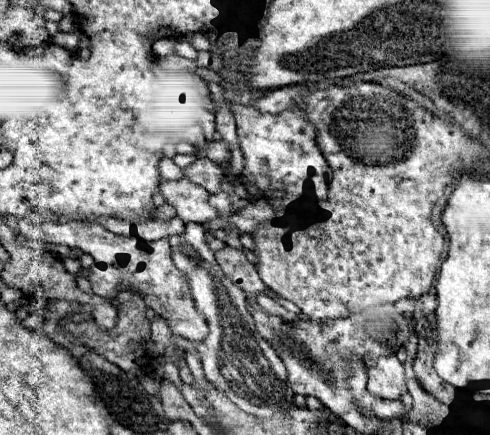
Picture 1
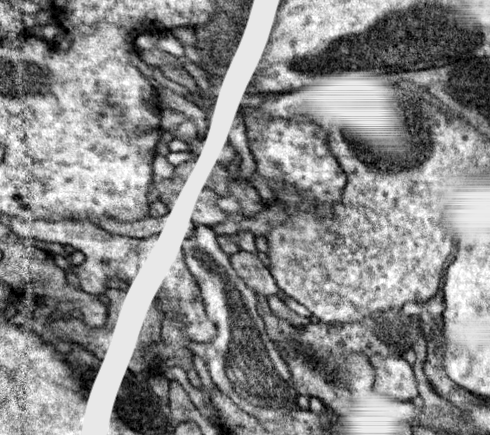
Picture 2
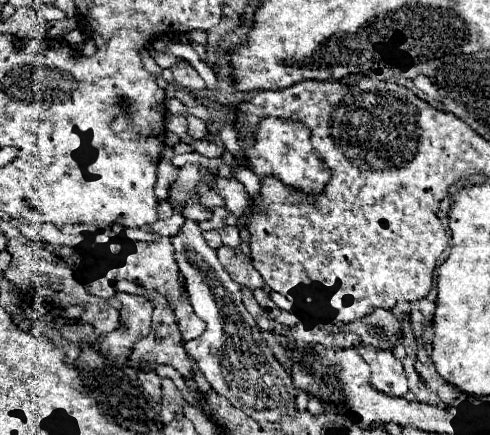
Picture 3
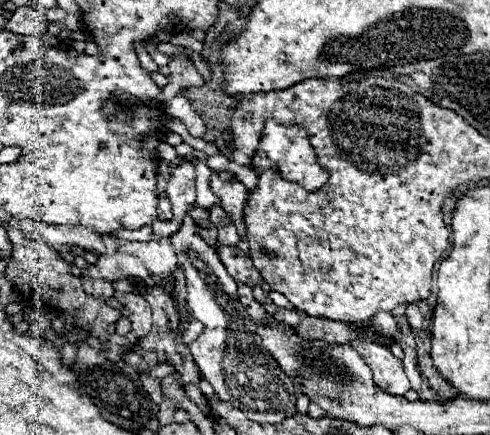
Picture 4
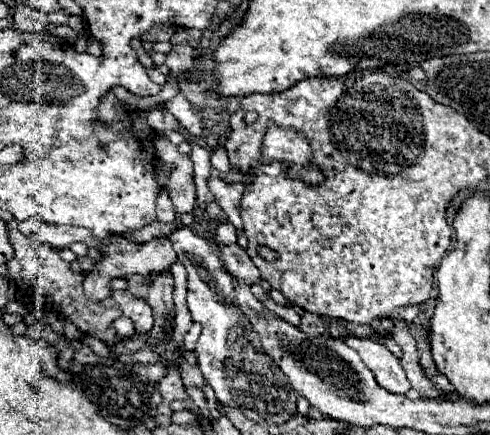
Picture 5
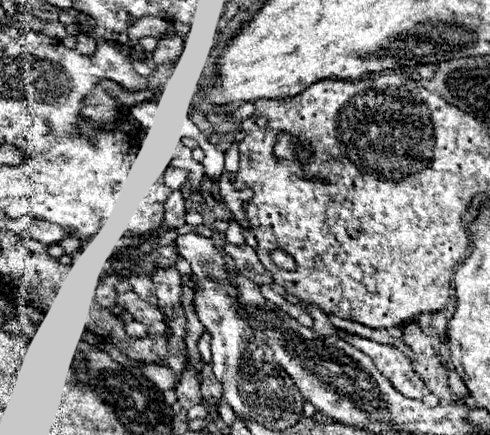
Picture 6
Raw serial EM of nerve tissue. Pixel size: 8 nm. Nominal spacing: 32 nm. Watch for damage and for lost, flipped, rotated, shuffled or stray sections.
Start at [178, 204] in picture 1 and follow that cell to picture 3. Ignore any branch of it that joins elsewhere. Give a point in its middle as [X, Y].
[195, 211]

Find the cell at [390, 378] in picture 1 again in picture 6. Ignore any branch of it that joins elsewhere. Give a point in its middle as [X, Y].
[391, 363]

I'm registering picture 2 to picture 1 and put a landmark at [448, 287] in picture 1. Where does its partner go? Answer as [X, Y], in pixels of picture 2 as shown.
[455, 289]

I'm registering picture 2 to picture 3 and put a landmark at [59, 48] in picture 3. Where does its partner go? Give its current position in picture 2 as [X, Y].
[36, 41]

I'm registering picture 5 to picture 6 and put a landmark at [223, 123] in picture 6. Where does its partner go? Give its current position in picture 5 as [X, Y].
[210, 119]

